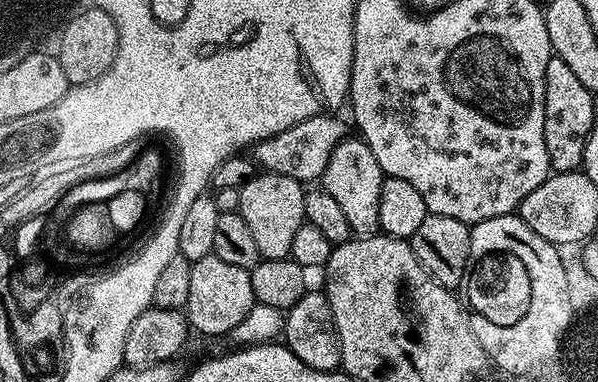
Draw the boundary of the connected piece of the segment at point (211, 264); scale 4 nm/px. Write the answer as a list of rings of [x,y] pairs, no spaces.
[[[208,255],[195,261],[191,269],[191,286],[189,286],[187,305],[183,314],[192,330],[201,335],[228,336],[239,325],[239,321],[250,313],[255,300],[251,289],[251,277],[247,269],[231,265],[220,257]]]

